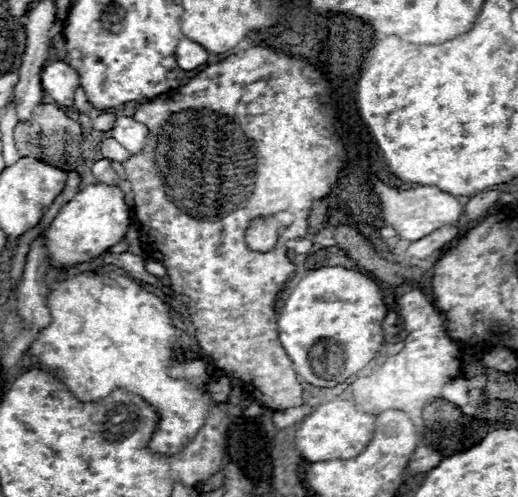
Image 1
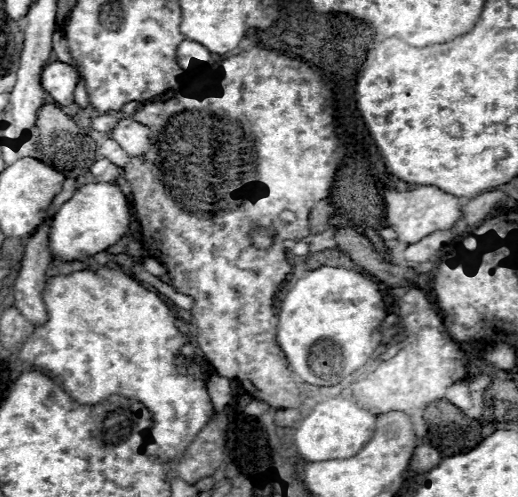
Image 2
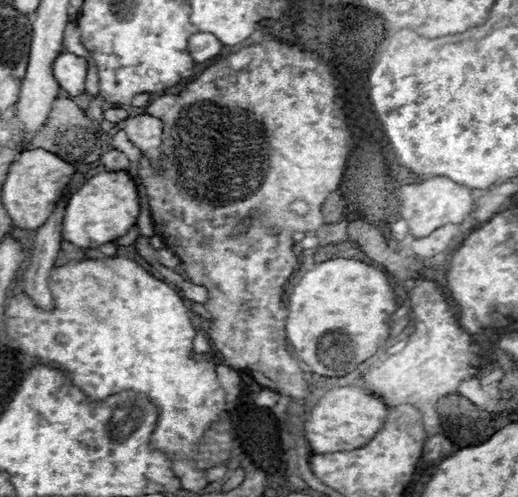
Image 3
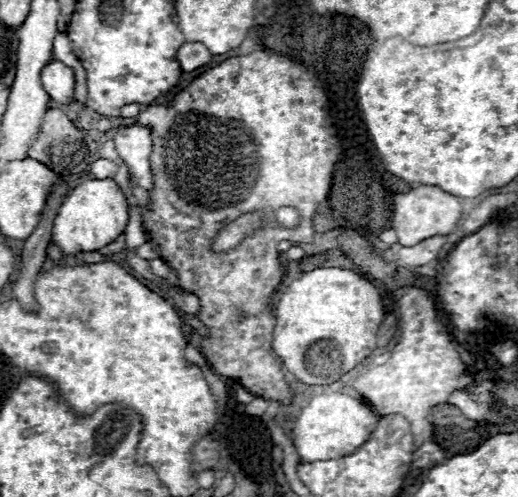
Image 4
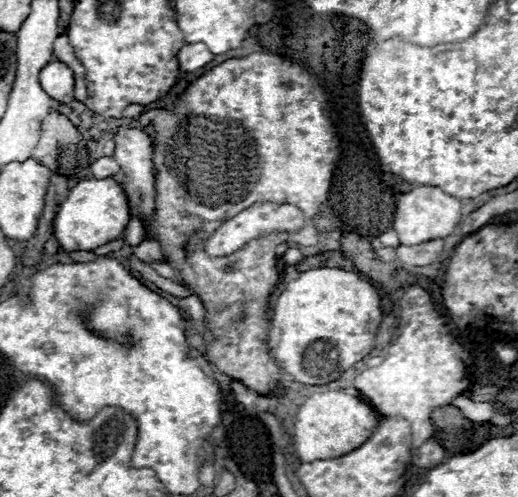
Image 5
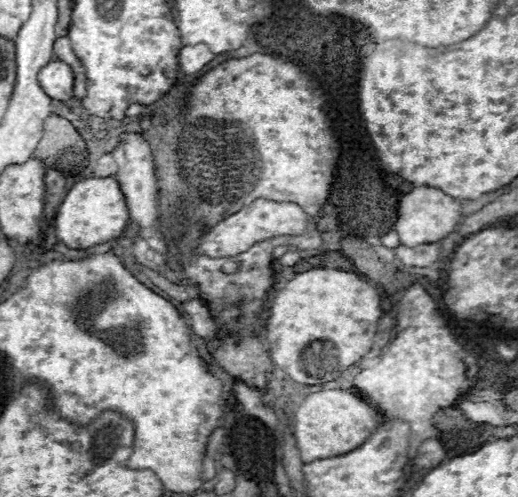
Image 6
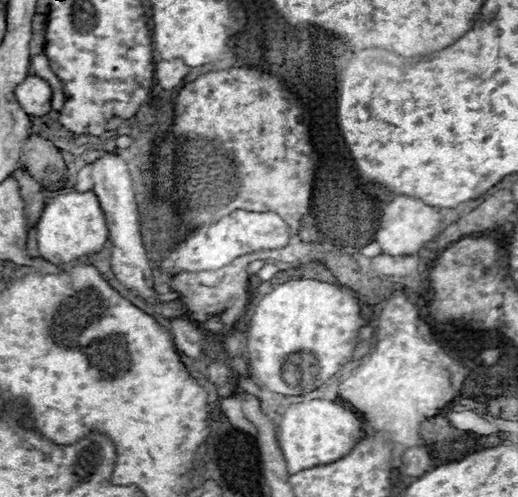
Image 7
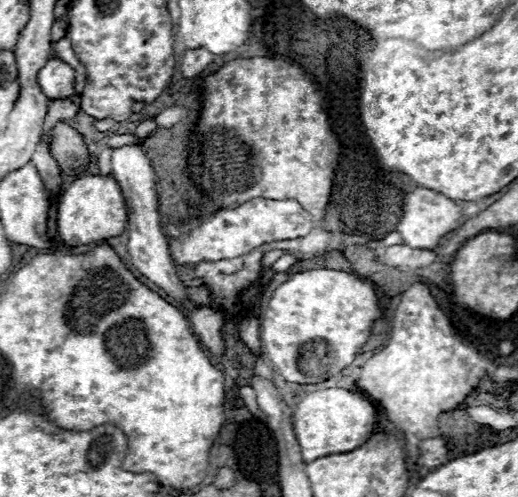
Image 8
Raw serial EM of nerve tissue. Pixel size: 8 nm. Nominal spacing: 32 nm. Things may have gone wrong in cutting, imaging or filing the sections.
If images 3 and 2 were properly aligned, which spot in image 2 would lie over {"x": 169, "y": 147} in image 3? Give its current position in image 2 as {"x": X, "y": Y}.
{"x": 158, "y": 156}

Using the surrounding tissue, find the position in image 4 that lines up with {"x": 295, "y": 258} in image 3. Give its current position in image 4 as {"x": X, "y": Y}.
{"x": 284, "y": 267}

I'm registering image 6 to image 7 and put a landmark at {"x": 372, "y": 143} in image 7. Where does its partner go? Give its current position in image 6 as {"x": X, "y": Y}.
{"x": 394, "y": 134}

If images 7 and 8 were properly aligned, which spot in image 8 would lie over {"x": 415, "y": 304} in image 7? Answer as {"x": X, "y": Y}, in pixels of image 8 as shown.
{"x": 433, "y": 295}

